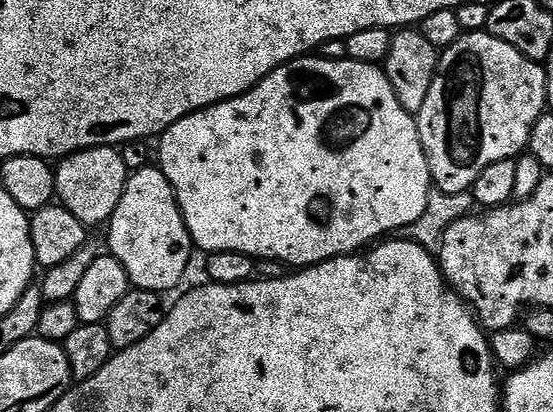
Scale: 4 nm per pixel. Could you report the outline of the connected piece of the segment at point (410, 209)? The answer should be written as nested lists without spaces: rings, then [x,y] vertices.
[[[306,55],[298,57],[295,61],[288,61],[287,64],[271,71],[271,75],[267,75],[255,88],[248,89],[243,95],[233,97],[230,101],[220,101],[217,105],[200,109],[189,117],[179,119],[179,123],[175,123],[167,132],[160,134],[160,141],[161,174],[168,179],[175,191],[181,214],[193,237],[194,246],[198,250],[205,249],[206,254],[243,251],[254,259],[262,257],[265,261],[282,261],[285,265],[293,265],[289,267],[318,265],[330,261],[332,257],[356,254],[370,243],[386,235],[396,234],[393,233],[396,229],[397,232],[403,231],[411,223],[415,223],[419,215],[423,215],[431,192],[429,164],[421,146],[421,136],[417,130],[414,114],[406,111],[399,103],[384,68],[348,59],[332,61],[320,55]]]

